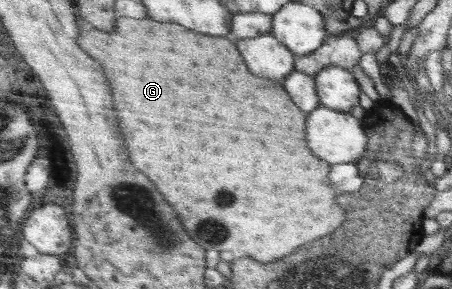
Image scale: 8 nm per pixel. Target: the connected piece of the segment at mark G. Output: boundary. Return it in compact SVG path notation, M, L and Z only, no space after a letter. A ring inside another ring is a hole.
M119 17L115 24L117 24L115 32L105 32L88 27L88 30L83 31L78 43L84 50L91 52L91 56L95 56L95 60L101 60L103 68L107 68L107 76L111 76L111 84L115 84L115 108L119 108L121 118L133 120L125 126L123 136L127 140L127 148L131 148L131 160L135 160L135 168L139 168L145 176L151 176L151 180L155 180L155 184L159 184L159 192L163 192L163 196L167 196L167 200L171 200L173 208L181 214L179 220L183 220L183 226L187 228L187 232L191 232L191 236L195 236L195 240L199 240L199 244L203 244L203 248L215 248L219 252L230 250L235 254L234 258L251 257L259 262L269 263L290 255L295 248L299 248L311 240L331 234L335 228L345 222L347 219L346 209L343 210L342 206L337 206L337 202L335 202L337 192L335 192L333 184L329 182L331 166L327 162L319 160L317 156L313 156L305 142L307 114L301 112L293 104L293 100L289 98L289 94L283 90L281 84L277 84L275 80L263 80L263 78L253 76L247 70L243 58L239 56L235 44L231 44L227 38L221 38L221 36L197 34L179 24L155 22L149 17L143 19ZM227 76L233 76L233 78L237 76L239 86L229 86Z

